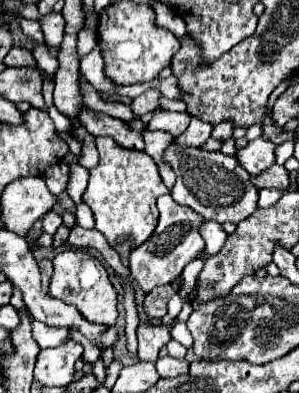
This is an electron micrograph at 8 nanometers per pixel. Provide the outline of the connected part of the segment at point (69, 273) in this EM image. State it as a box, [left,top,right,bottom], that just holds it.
[49,249,119,325]

